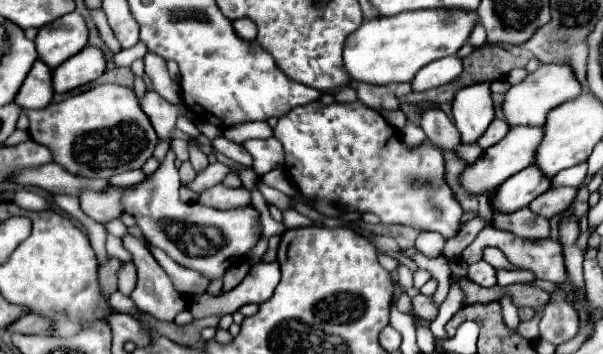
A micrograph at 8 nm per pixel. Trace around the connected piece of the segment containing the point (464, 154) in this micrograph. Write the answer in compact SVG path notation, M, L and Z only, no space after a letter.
M460 145L454 151L454 154L461 160L470 164L473 163L484 150L478 145Z

